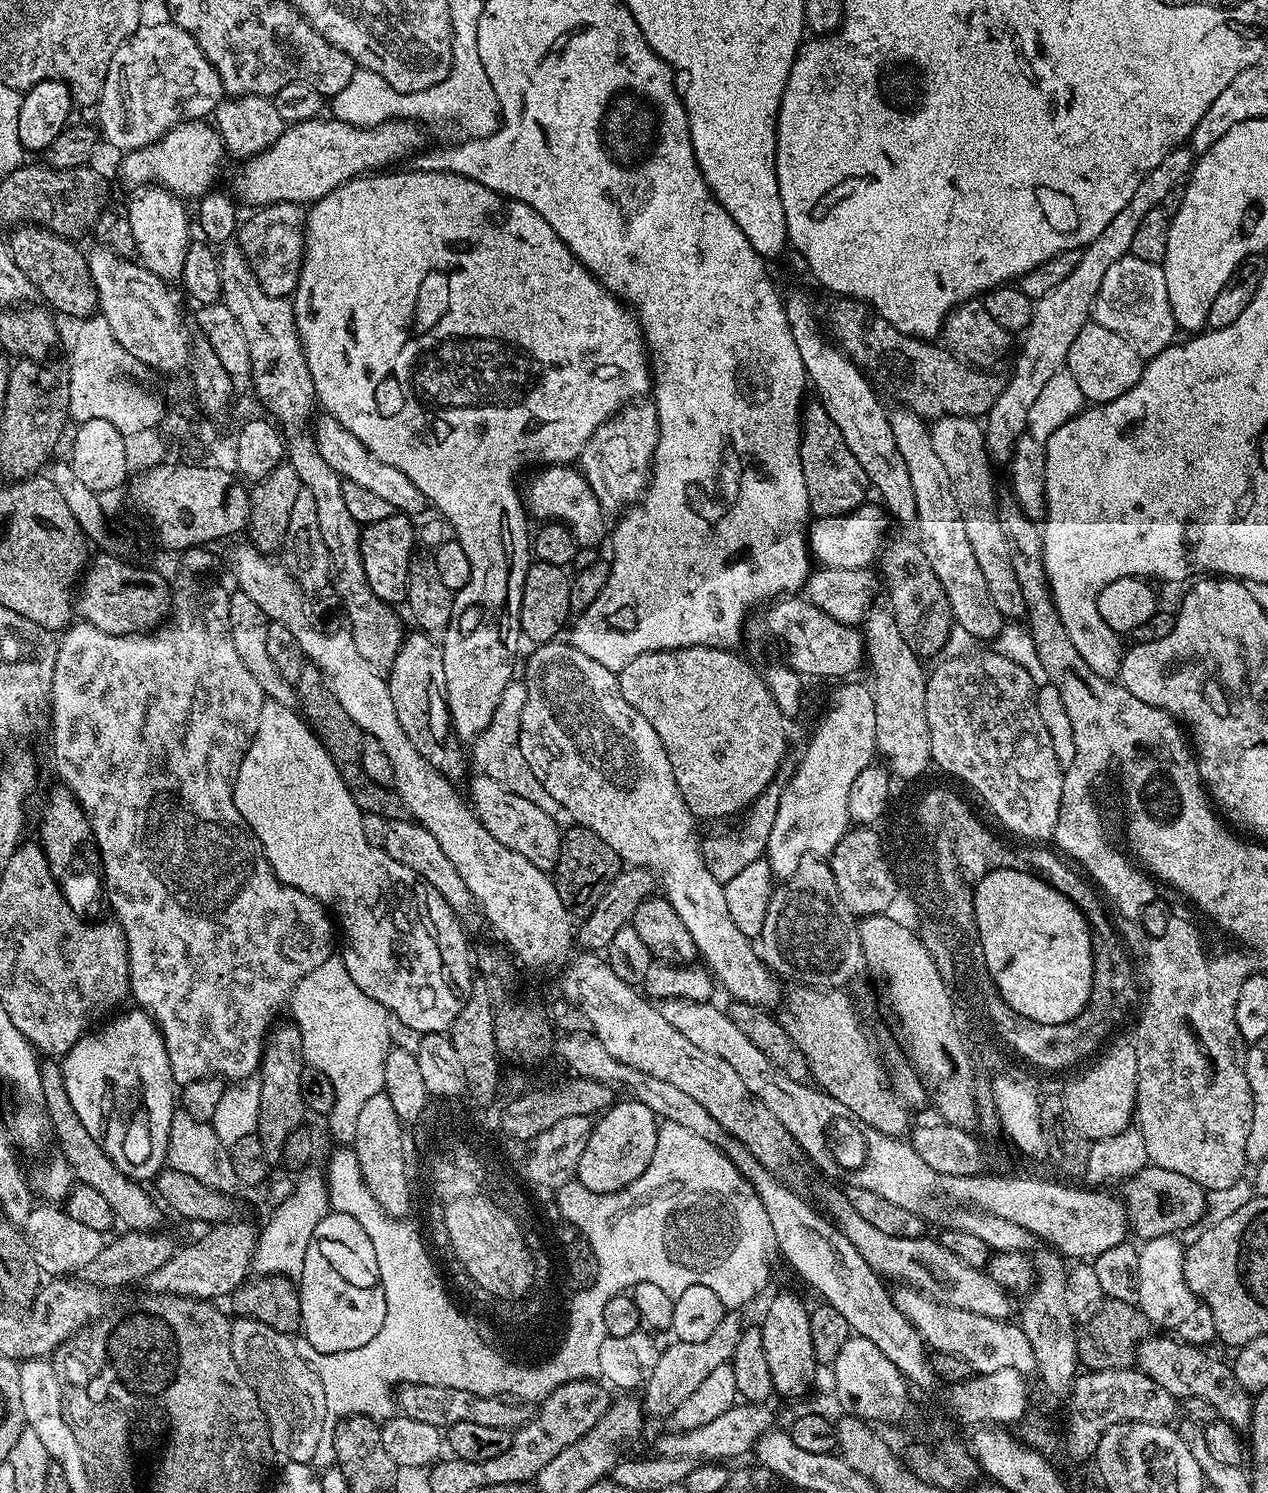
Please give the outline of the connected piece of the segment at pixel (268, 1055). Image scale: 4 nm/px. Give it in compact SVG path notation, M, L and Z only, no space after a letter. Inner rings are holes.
M291 1022L273 1023L268 1029L268 1039L264 1041L264 1052L260 1056L258 1079L260 1081L260 1101L258 1102L258 1126L254 1135L262 1142L269 1165L276 1166L282 1161L282 1146L286 1138L294 1134L305 1123L306 1109L302 1102L302 1070L306 1067L302 1050L302 1034L298 1026Z

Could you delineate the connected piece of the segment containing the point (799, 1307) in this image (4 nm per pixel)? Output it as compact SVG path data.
M792 1292L776 1296L764 1312L764 1321L758 1324L762 1347L766 1349L766 1363L770 1366L773 1389L784 1396L800 1396L812 1384L818 1365L814 1358L814 1342L810 1342L809 1305L804 1305Z

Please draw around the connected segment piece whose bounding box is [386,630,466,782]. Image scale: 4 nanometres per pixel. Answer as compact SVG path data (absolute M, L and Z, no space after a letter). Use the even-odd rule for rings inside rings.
M409 631L405 635L404 645L387 669L386 679L394 711L398 713L398 722L402 722L406 738L414 742L414 750L418 750L418 754L422 754L422 758L426 758L426 762L430 762L430 766L434 766L443 776L456 782L464 772L466 748L452 729L452 719L448 713L448 699L444 689L446 670L442 670L443 653L443 647L428 633Z

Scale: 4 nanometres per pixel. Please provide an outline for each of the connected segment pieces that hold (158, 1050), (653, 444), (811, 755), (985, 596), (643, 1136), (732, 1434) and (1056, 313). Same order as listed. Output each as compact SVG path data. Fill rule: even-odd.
M135 1011L125 1016L113 1015L103 1025L105 1028L101 1032L85 1032L84 1037L74 1042L71 1050L63 1056L60 1069L66 1082L66 1094L70 1094L70 1103L78 1118L82 1118L86 1134L100 1143L106 1158L110 1158L110 1162L114 1162L114 1166L118 1166L126 1178L137 1182L152 1182L165 1167L168 1158L170 1122L178 1100L174 1095L170 1058L166 1054L166 1042L160 1027L147 1012Z
M652 402L623 405L617 415L598 426L598 430L594 430L587 446L582 450L578 467L590 490L594 490L594 498L598 498L598 502L604 507L605 513L619 513L623 500L625 505L631 506L644 495L650 483L652 460L656 456L659 437L656 405Z
M844 682L840 689L832 696L832 705L828 708L828 713L820 720L820 725L816 728L816 733L812 736L812 741L808 744L808 749L804 752L804 757L800 760L800 765L796 768L796 773L789 780L788 785L783 785L780 794L780 805L778 806L778 814L774 818L774 830L770 830L770 838L768 839L768 850L766 859L768 865L772 867L773 877L777 881L786 882L798 870L798 866L809 854L815 854L817 857L827 857L838 846L838 842L843 838L844 833L849 831L850 817L848 807L850 806L850 786L854 786L854 778L858 778L858 774L862 774L862 770L866 770L873 763L872 755L877 755L877 747L875 740L875 698L873 689L866 683L864 684L848 684L852 682Z
M896 406L896 409L893 407L888 417L890 430L894 430L898 454L902 454L906 470L910 470L910 486L914 486L915 525L920 528L918 543L923 548L938 582L942 582L946 598L950 598L953 621L975 641L995 641L1004 629L1006 617L1000 613L998 606L994 606L990 590L986 590L986 578L978 566L978 558L974 558L970 538L966 538L966 522L958 508L958 498L954 498L950 474L946 474L946 466L942 466L938 454L934 454L929 425L918 414L903 406Z
M631 1098L612 1104L592 1125L590 1140L582 1153L581 1161L578 1162L575 1179L579 1180L582 1186L586 1186L586 1190L598 1194L622 1191L643 1174L646 1166L650 1166L650 1158L654 1158L657 1127L658 1117L652 1113L650 1106L642 1106L642 1102Z
M737 1402L726 1414L718 1414L714 1422L706 1422L694 1430L668 1433L657 1442L655 1455L666 1458L694 1458L698 1462L729 1462L735 1456L744 1456L753 1451L754 1446L767 1432L773 1431L772 1412L764 1404Z
M1177 146L1165 156L1142 182L1138 182L1138 190L1134 190L1134 198L1114 214L1110 226L1098 234L1083 249L1078 266L1065 278L1059 286L1054 286L1050 294L1032 305L1030 326L1023 333L1024 345L1020 348L1020 357L1012 368L1012 377L1007 377L1002 394L998 394L998 402L989 410L983 421L984 445L988 447L988 455L997 465L1007 465L1012 459L1012 452L1020 436L1025 435L1030 410L1038 399L1042 386L1054 378L1054 374L1065 371L1070 346L1074 346L1074 338L1090 323L1092 305L1096 303L1096 295L1102 286L1102 277L1106 270L1118 262L1118 258L1129 255L1134 242L1134 230L1142 222L1145 214L1160 207L1166 197L1173 195L1181 187L1182 181L1191 173L1194 167L1194 154L1189 147ZM1177 187L1177 188L1176 188ZM1000 463L1000 464L999 464Z

